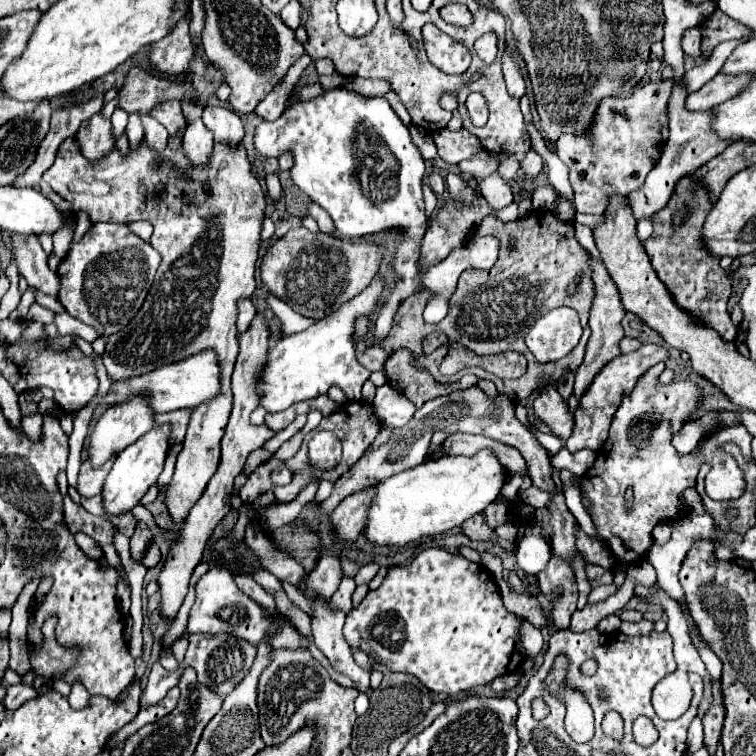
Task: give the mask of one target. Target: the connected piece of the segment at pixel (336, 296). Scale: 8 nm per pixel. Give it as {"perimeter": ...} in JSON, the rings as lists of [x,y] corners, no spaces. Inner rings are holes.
{"perimeter":[[[299,226],[277,238],[261,264],[261,278],[273,296],[307,318],[323,318],[361,294],[381,264],[383,250],[375,244],[349,244]]]}

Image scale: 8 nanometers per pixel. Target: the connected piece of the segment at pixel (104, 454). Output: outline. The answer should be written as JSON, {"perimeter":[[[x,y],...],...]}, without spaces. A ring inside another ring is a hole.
{"perimeter":[[[145,400],[121,404],[113,412],[105,412],[91,430],[87,460],[93,468],[101,468],[109,458],[137,442],[153,426],[153,412],[145,408]]]}

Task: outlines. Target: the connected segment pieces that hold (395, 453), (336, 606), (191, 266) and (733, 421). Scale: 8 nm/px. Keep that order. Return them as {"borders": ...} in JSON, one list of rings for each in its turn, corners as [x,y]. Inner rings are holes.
{"borders":[[[[477,386],[461,390],[461,392],[453,392],[449,396],[441,396],[441,398],[433,398],[427,404],[423,404],[413,418],[409,420],[409,424],[401,426],[401,428],[393,428],[391,436],[385,444],[381,444],[375,450],[365,452],[357,464],[353,464],[353,468],[349,468],[349,472],[345,472],[333,486],[331,496],[327,500],[321,502],[321,510],[323,514],[331,514],[339,502],[343,502],[347,496],[355,494],[355,492],[363,492],[365,488],[373,486],[375,482],[381,482],[401,470],[409,470],[413,466],[417,466],[419,462],[425,460],[429,444],[431,444],[431,436],[437,430],[445,430],[445,432],[467,432],[467,434],[483,434],[487,438],[493,438],[501,444],[513,446],[521,452],[521,456],[527,462],[529,468],[529,476],[533,480],[533,486],[547,490],[547,492],[555,492],[555,482],[551,480],[551,466],[549,466],[549,456],[547,450],[537,442],[537,438],[515,418],[515,406],[513,402],[499,394],[495,400],[491,400],[483,390],[479,390]]],[[[343,578],[337,592],[329,598],[329,608],[331,610],[343,610],[345,614],[351,612],[351,596],[353,596],[353,590],[355,590],[355,582],[353,578]]],[[[75,136],[67,138],[59,146],[55,164],[45,172],[39,186],[43,196],[47,196],[57,208],[69,214],[85,210],[93,222],[127,224],[135,220],[149,220],[153,224],[151,246],[163,256],[163,260],[153,280],[153,288],[149,290],[141,312],[137,312],[137,316],[133,318],[133,324],[129,324],[129,328],[125,328],[123,332],[109,336],[103,362],[111,380],[141,376],[141,372],[151,372],[153,368],[159,368],[163,364],[185,360],[203,350],[213,350],[217,354],[217,362],[221,366],[221,394],[193,408],[183,448],[177,454],[175,476],[165,492],[165,504],[173,522],[183,522],[193,504],[205,492],[221,460],[221,438],[225,434],[225,426],[233,408],[231,372],[237,358],[237,300],[241,296],[251,296],[255,290],[253,272],[261,244],[261,224],[265,218],[265,192],[259,180],[253,176],[243,144],[233,146],[227,142],[215,142],[207,166],[197,168],[183,154],[182,143],[177,150],[171,150],[167,146],[161,152],[155,152],[145,140],[141,140],[137,148],[129,148],[125,156],[115,146],[111,152],[107,152],[105,158],[91,162],[81,154],[81,146]]],[[[710,411],[700,419],[685,424],[672,439],[672,444],[680,455],[690,453],[698,444],[700,437],[716,424],[724,426],[737,426],[739,412],[736,411]]]]}

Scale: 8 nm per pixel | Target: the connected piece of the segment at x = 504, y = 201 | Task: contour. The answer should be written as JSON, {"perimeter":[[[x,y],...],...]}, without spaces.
{"perimeter":[[[497,172],[487,176],[479,188],[493,210],[503,209],[513,202],[512,188]]]}

